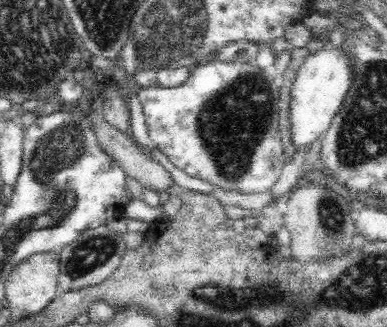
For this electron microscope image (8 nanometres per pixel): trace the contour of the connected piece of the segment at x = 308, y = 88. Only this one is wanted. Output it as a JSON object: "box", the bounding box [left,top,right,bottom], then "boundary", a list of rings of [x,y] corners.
{"box":[289,44,357,148],"boundary":[[[325,44],[313,56],[307,56],[297,72],[297,78],[291,88],[289,102],[289,134],[296,148],[309,146],[320,139],[330,127],[333,117],[340,111],[349,88],[353,88],[352,80],[357,76],[349,66],[349,58],[343,54],[341,46]]]}

